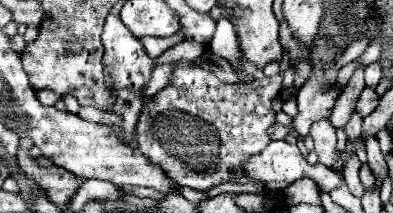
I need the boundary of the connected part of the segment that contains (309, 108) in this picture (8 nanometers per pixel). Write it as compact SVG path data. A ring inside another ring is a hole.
M316 66L312 70L310 80L298 90L296 102L298 102L298 116L292 118L292 128L300 134L306 136L310 126L318 122L320 118L328 118L332 112L332 106L338 98L338 86L332 86L328 92L322 92L322 80L326 76L328 68Z

